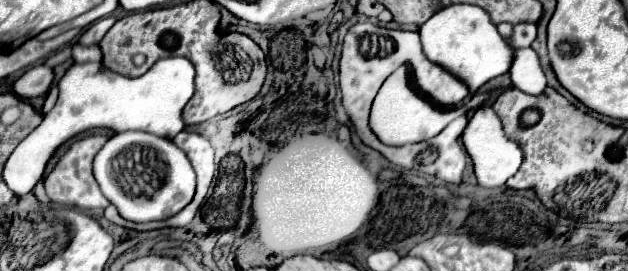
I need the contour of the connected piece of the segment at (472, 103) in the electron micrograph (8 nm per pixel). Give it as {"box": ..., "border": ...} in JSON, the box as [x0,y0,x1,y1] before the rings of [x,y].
{"box":[370,66,492,146],"border":[[[400,66],[380,88],[378,96],[374,98],[372,104],[372,112],[370,112],[370,128],[372,132],[380,138],[382,144],[386,146],[404,146],[404,144],[412,144],[412,142],[422,142],[428,140],[432,136],[436,136],[438,132],[442,132],[454,118],[468,114],[468,110],[478,110],[482,108],[490,96],[492,90],[486,92],[476,92],[472,94],[472,98],[462,104],[460,108],[452,108],[452,110],[438,110],[434,108],[430,102],[426,102],[424,98],[420,98],[410,86],[408,86],[408,72],[406,66]]]}

